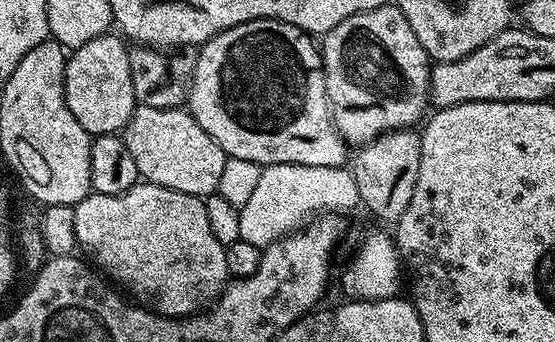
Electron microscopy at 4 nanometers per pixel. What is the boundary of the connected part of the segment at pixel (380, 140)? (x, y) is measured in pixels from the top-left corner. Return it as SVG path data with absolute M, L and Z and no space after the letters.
M414 128L395 129L391 133L382 133L368 145L362 146L356 153L359 154L356 157L354 154L350 171L357 183L362 208L367 208L373 216L380 217L381 220L388 221L388 223L399 221L401 215L405 215L405 207L409 207L409 199L413 199L413 187L417 187L417 175L421 171L420 134Z

